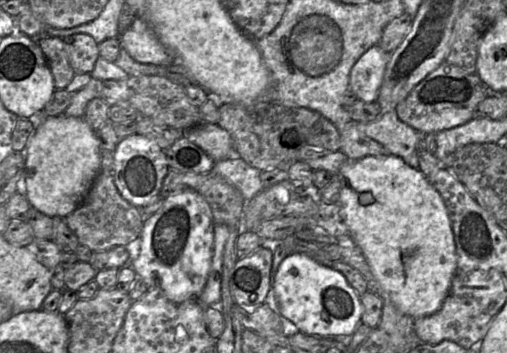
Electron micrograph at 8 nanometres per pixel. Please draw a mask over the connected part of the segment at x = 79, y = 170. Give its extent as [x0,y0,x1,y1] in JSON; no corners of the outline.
[24,117,101,218]

